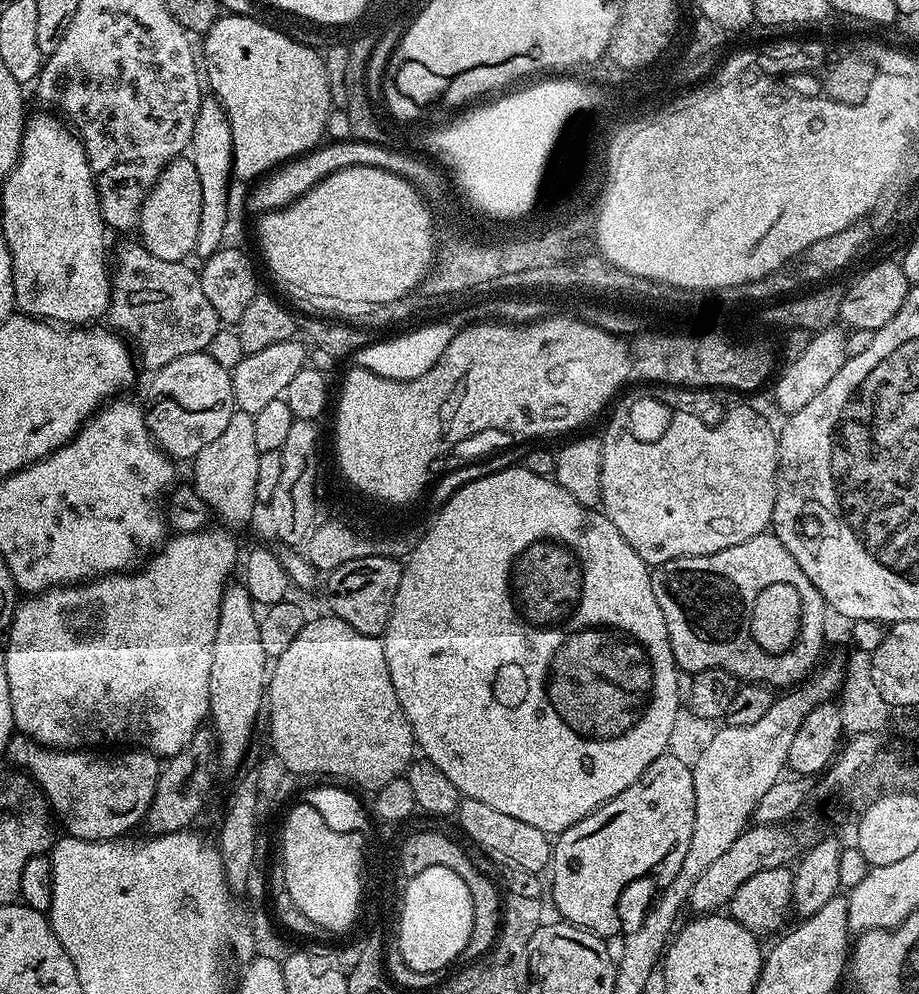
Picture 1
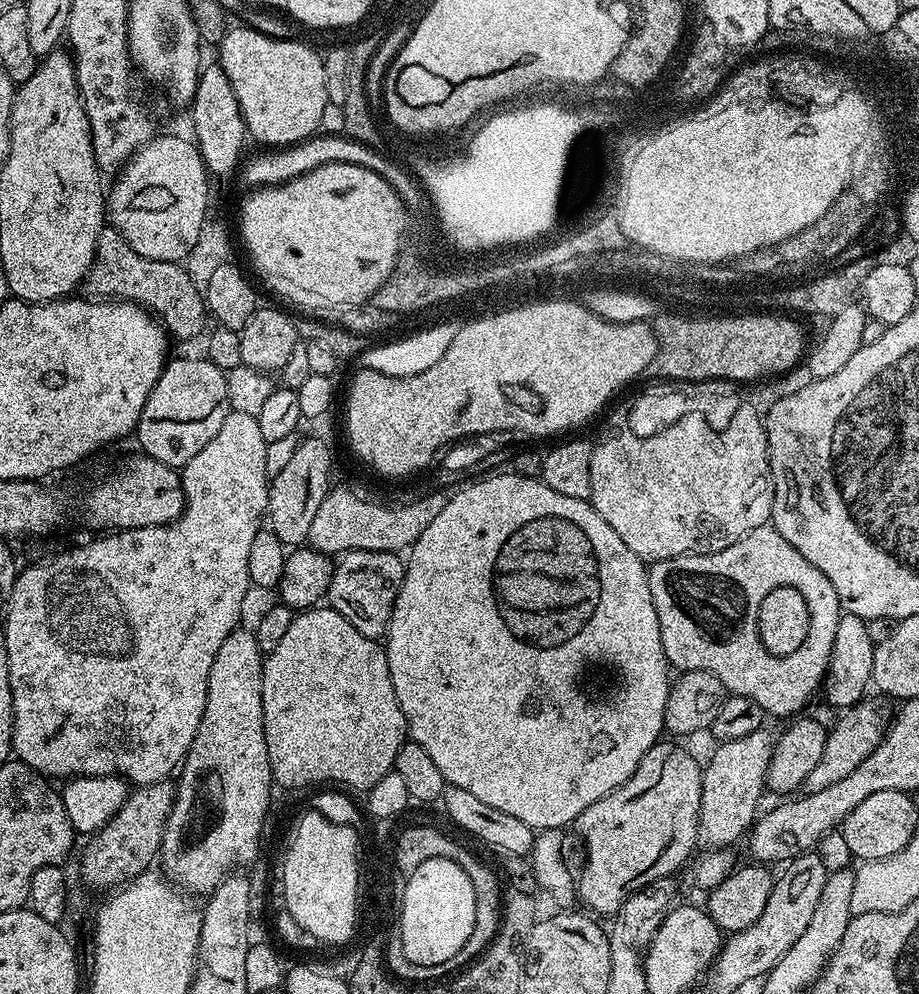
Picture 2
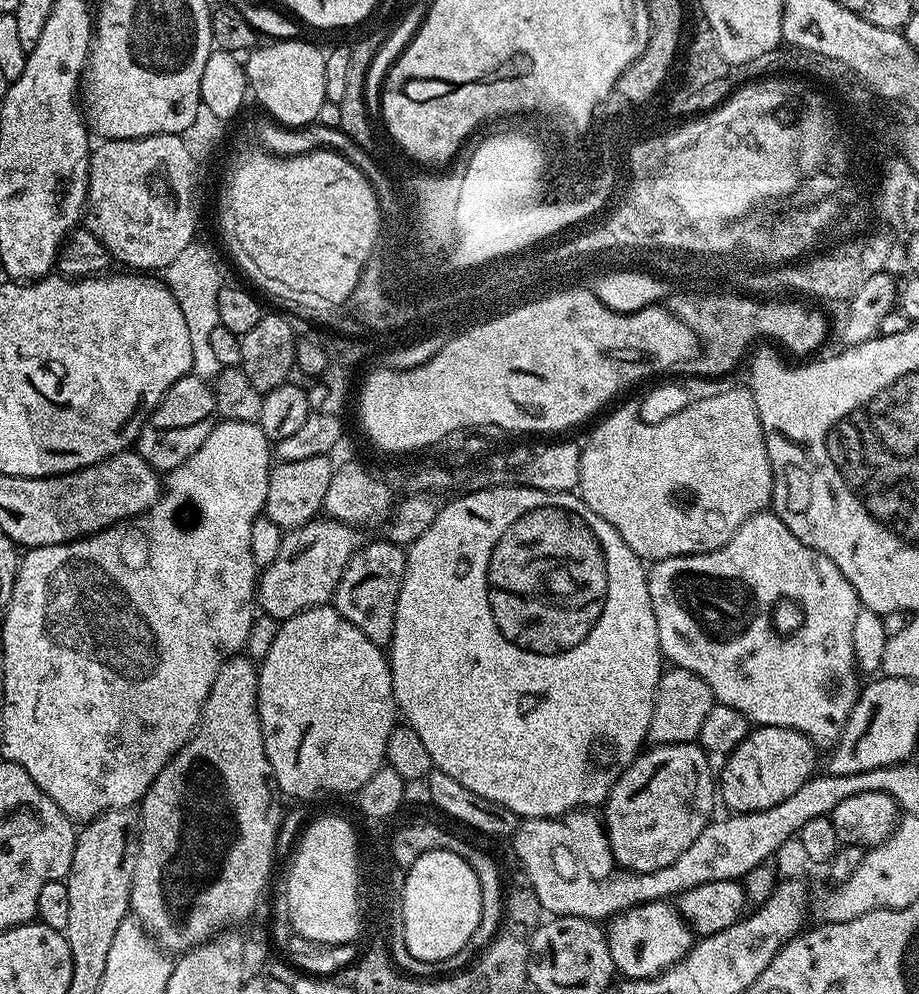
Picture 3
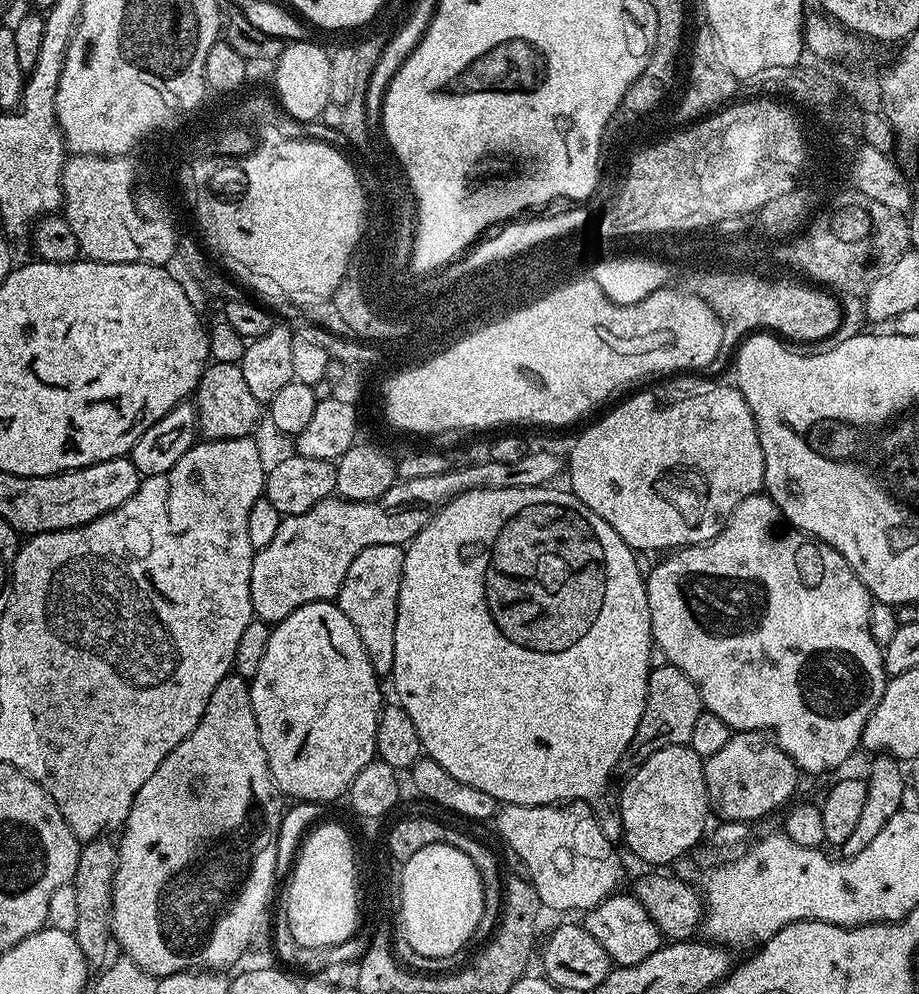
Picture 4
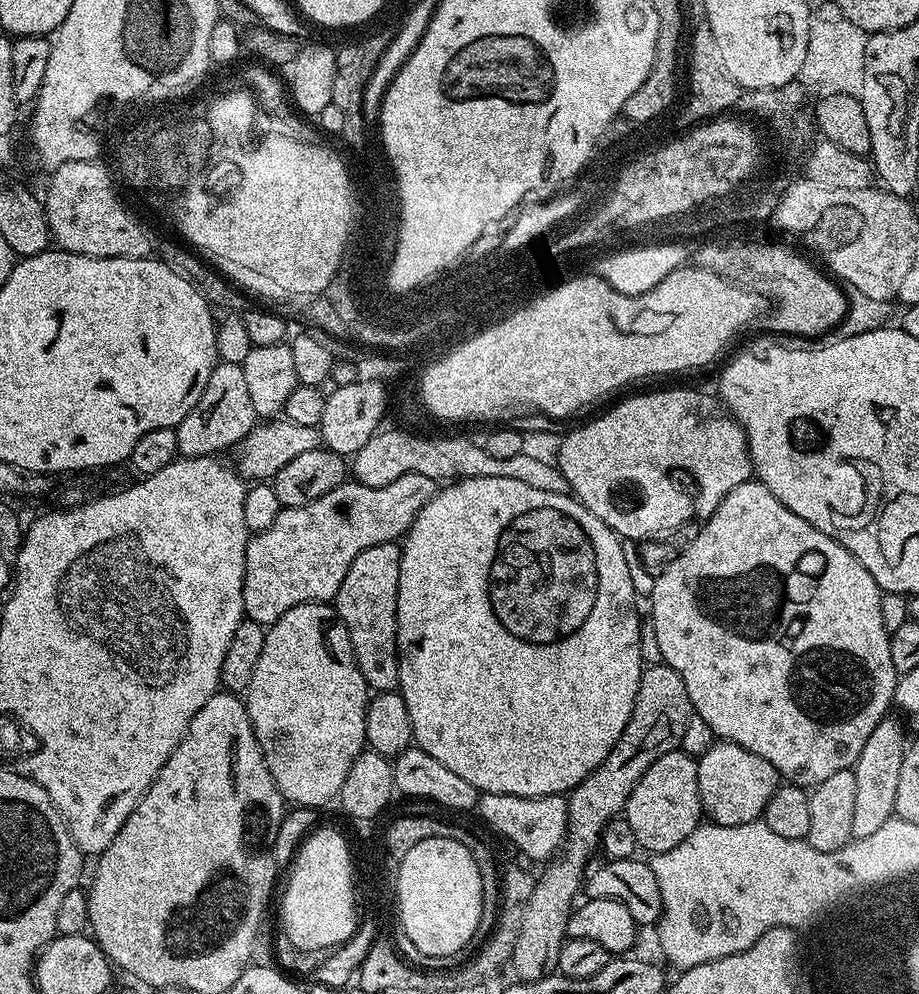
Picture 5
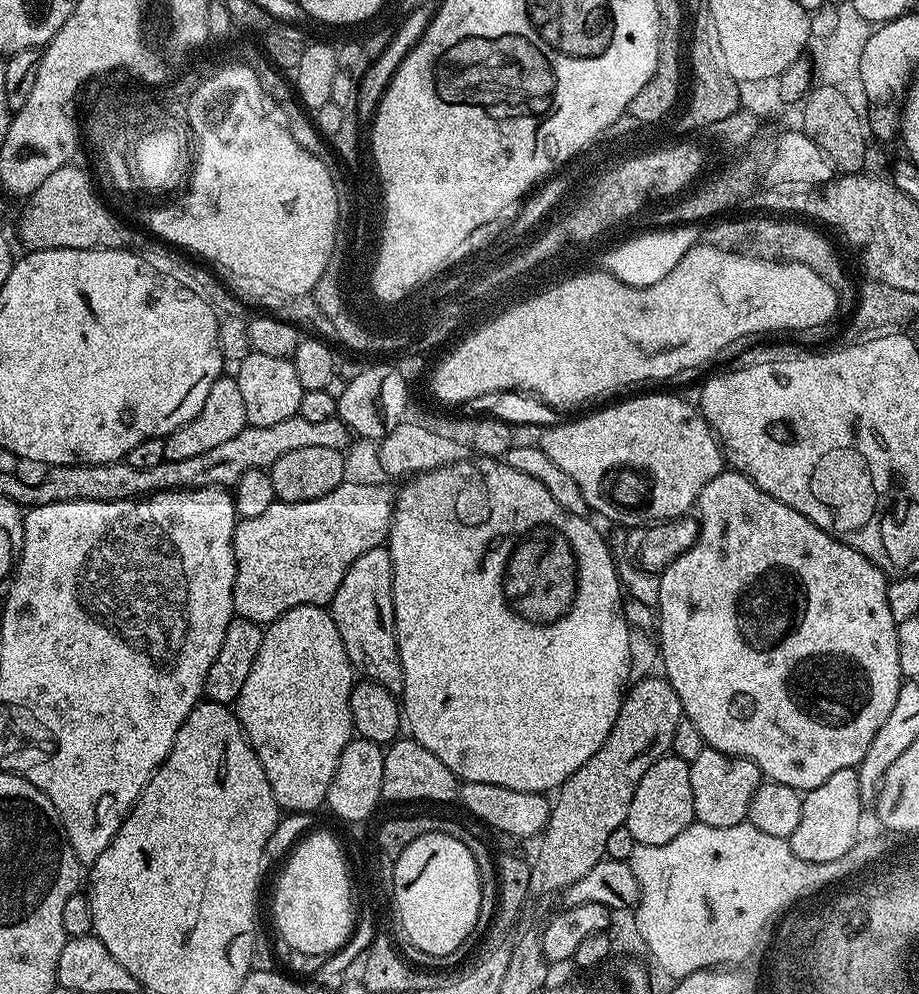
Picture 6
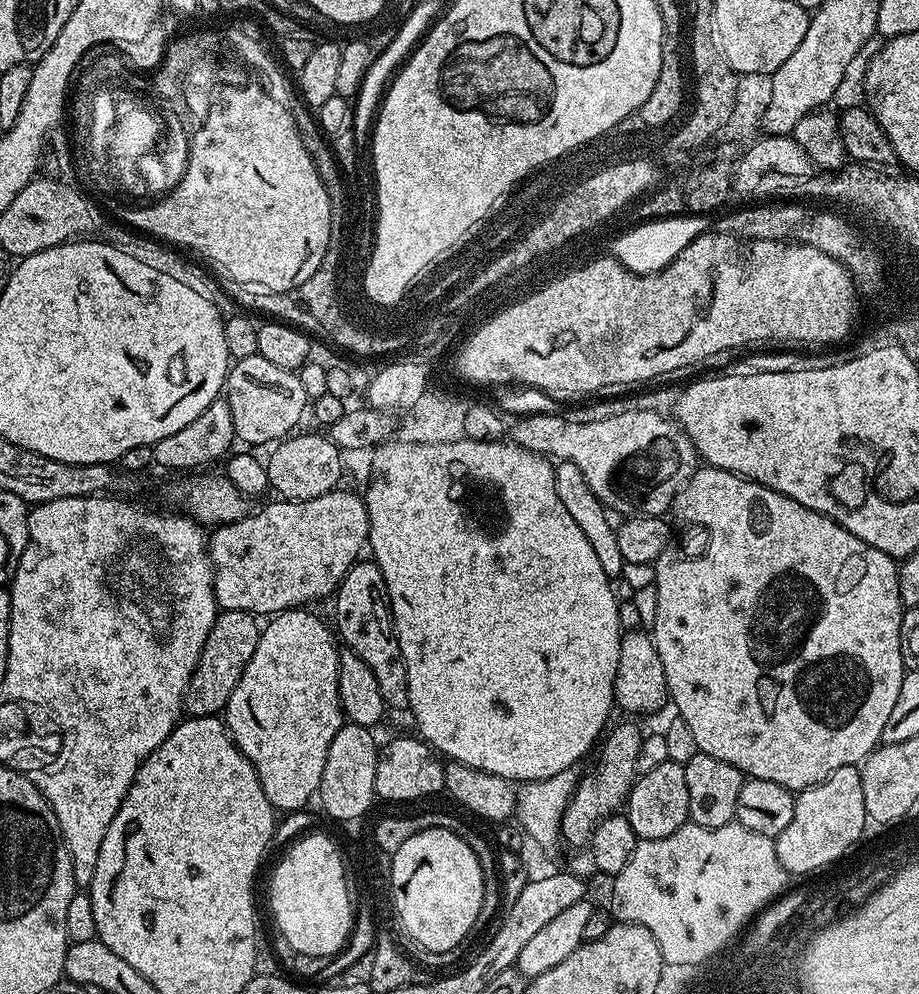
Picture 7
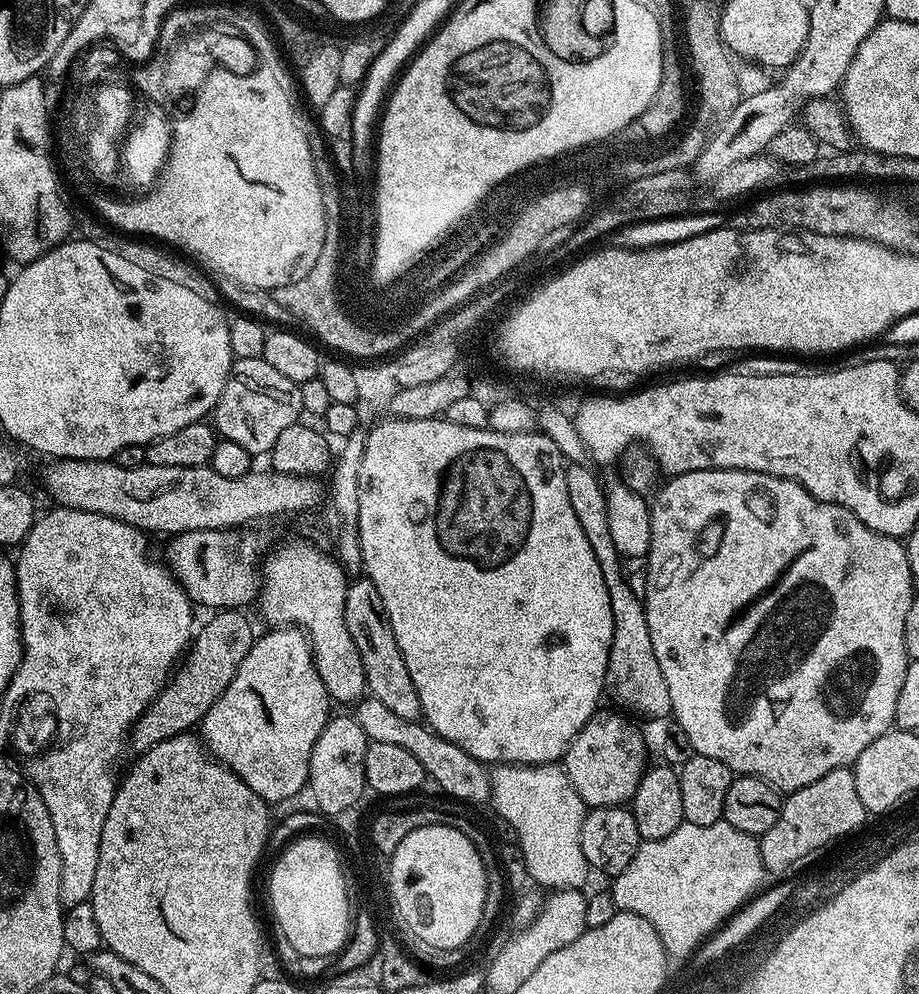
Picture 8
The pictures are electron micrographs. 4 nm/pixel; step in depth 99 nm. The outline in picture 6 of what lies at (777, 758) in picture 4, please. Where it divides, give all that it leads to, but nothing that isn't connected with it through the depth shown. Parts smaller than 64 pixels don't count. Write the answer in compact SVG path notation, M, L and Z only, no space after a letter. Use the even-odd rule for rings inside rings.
M704 747L702 754L688 766L690 791L694 794L694 814L699 823L706 826L738 826L748 819L750 798L760 789L760 767L746 758L727 756L718 750Z

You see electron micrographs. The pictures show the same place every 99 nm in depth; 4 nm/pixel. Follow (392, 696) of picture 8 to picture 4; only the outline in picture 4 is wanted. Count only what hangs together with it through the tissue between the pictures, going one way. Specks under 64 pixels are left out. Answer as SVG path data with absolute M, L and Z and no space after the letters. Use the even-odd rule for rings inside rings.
M401 545L370 546L362 550L354 562L350 562L350 570L346 570L346 578L335 599L342 614L346 614L358 630L358 638L362 638L362 646L366 646L370 666L374 666L376 675L381 678L391 677L394 666L394 622L398 614L396 603L403 565L404 548Z

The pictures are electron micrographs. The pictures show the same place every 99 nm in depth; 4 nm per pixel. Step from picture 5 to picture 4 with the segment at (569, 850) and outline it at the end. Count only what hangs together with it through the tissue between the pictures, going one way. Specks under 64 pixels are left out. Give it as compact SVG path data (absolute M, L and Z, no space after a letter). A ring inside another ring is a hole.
M664 662L661 665L661 668L660 665L653 667L648 676L648 693L646 706L642 710L642 722L638 722L638 730L624 755L625 765L635 766L646 762L650 754L666 750L666 746L688 745L698 714L702 711L700 695L694 682L690 682L690 678L686 678L686 674L682 674L682 670L678 670L673 664Z

